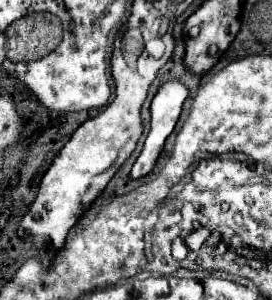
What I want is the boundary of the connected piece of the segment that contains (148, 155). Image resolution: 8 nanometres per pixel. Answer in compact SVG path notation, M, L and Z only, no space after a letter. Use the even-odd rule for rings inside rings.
M180 79L166 81L158 89L158 93L152 101L152 107L150 107L150 111L152 111L150 133L144 141L140 157L136 159L136 163L132 167L132 173L130 173L132 179L138 179L152 171L152 167L164 147L164 141L168 139L168 135L174 131L174 127L178 123L186 97L188 97L188 89Z

